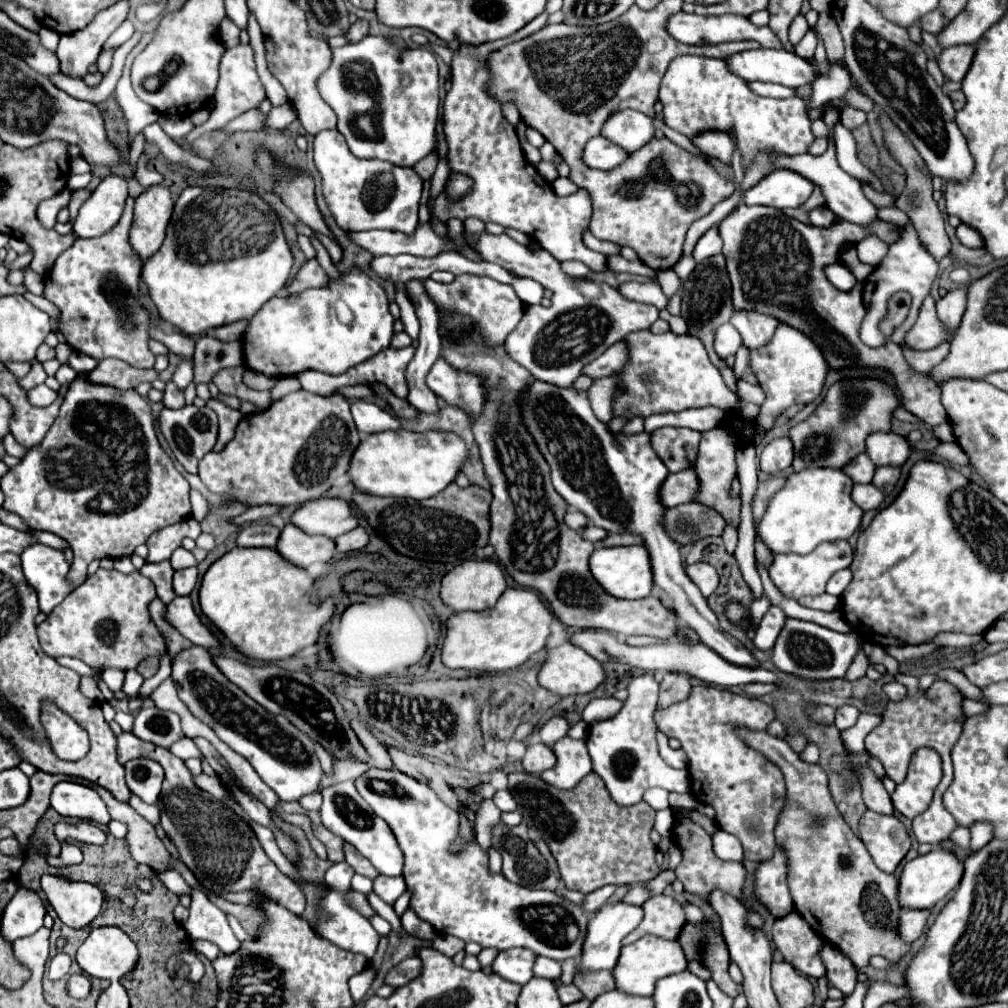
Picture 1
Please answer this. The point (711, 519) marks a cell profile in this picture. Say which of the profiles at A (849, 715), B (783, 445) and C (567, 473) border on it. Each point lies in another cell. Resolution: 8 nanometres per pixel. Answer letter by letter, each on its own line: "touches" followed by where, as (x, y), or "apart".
A: apart
B: apart
C: touches (667, 531)

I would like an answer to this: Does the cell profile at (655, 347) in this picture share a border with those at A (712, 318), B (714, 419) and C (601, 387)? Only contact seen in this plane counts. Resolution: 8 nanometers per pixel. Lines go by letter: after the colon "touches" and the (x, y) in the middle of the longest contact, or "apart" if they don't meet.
A: touches (712, 362)
B: touches (688, 409)
C: touches (613, 395)

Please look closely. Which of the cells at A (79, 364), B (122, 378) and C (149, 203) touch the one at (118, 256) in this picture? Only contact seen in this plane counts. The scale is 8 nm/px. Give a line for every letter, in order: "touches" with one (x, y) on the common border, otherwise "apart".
A: touches (86, 355)
B: touches (125, 362)
C: touches (129, 233)

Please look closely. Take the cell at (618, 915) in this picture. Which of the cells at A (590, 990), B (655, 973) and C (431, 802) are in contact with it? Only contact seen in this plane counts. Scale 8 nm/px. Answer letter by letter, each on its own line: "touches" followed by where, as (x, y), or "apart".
A: touches (594, 971)
B: touches (617, 959)
C: touches (584, 938)

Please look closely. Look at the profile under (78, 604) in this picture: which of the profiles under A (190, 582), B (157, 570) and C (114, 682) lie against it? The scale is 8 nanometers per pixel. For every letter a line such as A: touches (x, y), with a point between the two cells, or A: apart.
A: apart
B: touches (150, 581)
C: touches (113, 667)

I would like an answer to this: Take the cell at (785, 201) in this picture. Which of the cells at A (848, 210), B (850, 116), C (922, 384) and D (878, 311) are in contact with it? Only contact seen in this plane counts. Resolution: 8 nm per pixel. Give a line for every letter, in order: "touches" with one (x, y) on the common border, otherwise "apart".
A: touches (779, 169)
B: apart
C: touches (762, 205)
D: apart

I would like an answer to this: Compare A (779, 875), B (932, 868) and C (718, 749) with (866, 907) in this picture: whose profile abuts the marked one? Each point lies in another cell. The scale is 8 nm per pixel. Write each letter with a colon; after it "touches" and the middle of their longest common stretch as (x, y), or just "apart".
A: touches (787, 874)
B: touches (897, 893)
C: touches (768, 761)

